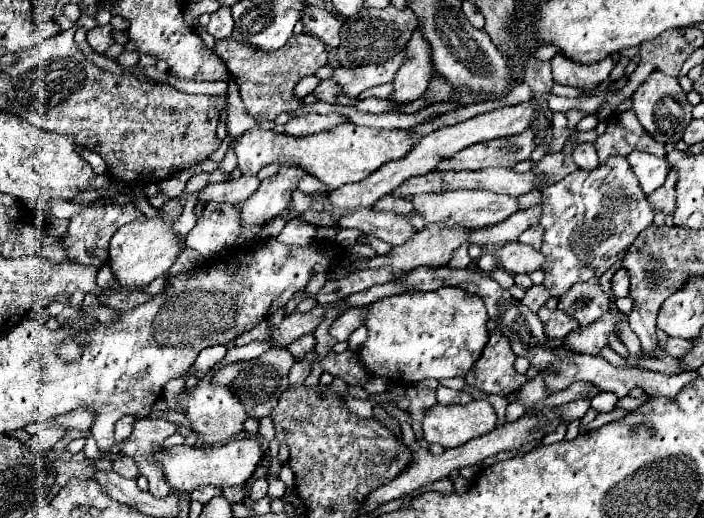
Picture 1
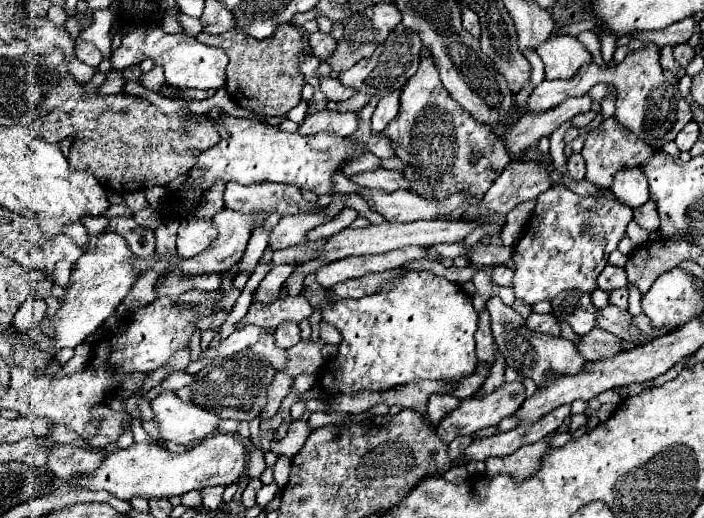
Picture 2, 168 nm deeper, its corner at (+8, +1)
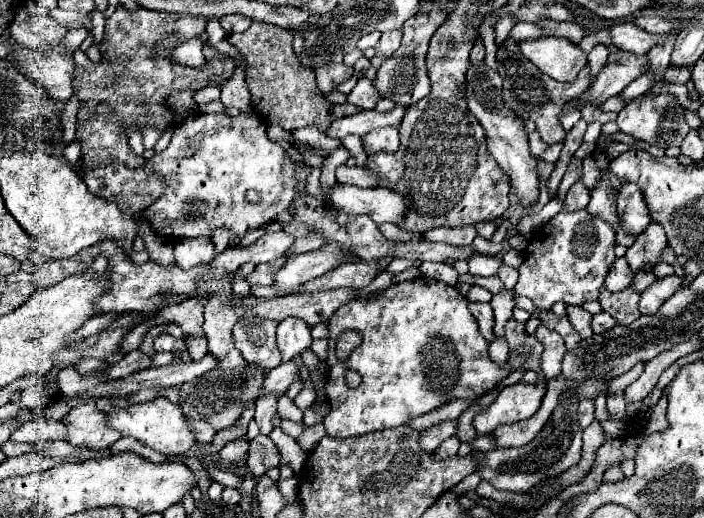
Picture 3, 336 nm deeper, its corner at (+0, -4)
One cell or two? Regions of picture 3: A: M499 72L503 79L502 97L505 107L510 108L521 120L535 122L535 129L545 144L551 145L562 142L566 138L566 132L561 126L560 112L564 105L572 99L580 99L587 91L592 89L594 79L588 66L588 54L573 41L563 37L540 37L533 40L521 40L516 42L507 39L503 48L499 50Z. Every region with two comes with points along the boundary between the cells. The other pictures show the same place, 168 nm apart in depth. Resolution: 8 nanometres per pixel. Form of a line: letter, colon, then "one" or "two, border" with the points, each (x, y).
A: two, border (517, 42), (517, 50), (526, 59), (557, 81), (572, 81), (587, 65)

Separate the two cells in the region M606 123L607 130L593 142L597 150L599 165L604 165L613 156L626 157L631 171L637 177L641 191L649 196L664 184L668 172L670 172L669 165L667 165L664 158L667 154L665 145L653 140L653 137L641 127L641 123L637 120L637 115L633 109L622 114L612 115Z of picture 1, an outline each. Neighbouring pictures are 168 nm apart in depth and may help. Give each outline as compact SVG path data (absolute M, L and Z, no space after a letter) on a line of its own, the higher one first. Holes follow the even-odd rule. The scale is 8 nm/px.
M631 110L614 114L607 123L607 130L593 142L599 165L604 165L613 156L629 156L631 152L648 152L652 156L666 156L665 145L653 140L642 127L637 115Z
M634 151L626 156L631 171L637 177L641 191L649 196L654 190L657 190L670 172L669 165L665 158L652 156L648 152Z

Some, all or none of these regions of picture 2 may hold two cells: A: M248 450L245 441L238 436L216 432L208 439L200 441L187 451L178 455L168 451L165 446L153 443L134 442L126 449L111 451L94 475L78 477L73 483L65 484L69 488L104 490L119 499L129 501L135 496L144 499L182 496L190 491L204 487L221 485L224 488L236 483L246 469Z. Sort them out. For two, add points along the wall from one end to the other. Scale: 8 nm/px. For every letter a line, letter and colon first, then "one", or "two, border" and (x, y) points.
A: one

